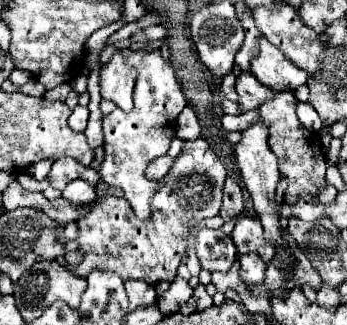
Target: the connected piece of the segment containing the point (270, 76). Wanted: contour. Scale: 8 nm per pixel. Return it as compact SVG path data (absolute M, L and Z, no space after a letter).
M266 37L260 39L260 53L250 61L250 71L260 83L276 91L296 91L306 85L306 71L296 67L278 47L274 47Z

